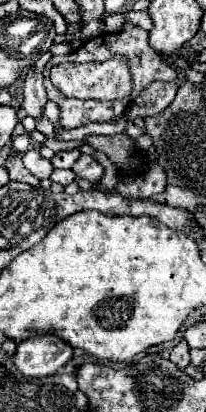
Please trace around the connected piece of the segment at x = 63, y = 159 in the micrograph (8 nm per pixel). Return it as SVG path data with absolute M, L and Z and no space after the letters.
M78 148L66 150L66 152L56 152L52 158L52 166L54 168L72 168L72 164L78 160L78 156L80 156Z

